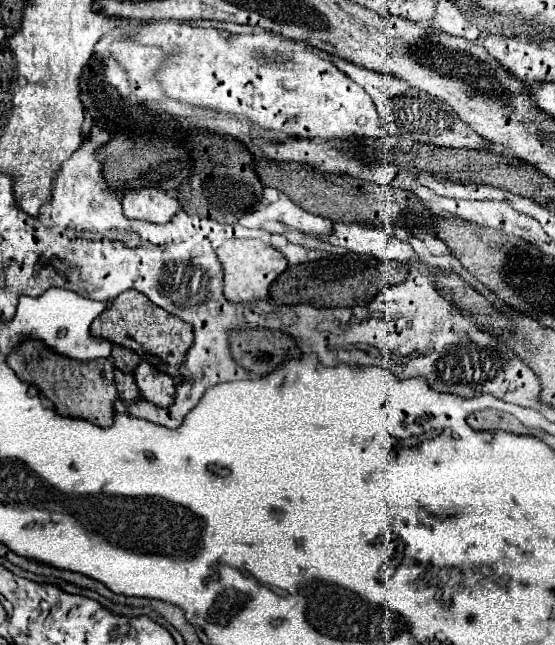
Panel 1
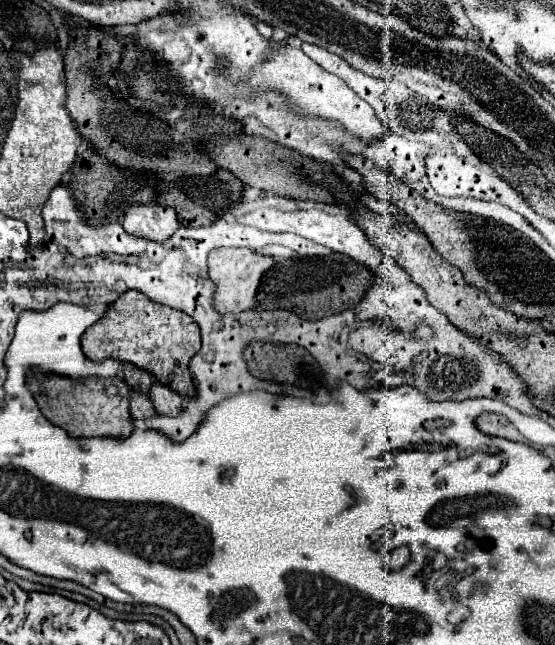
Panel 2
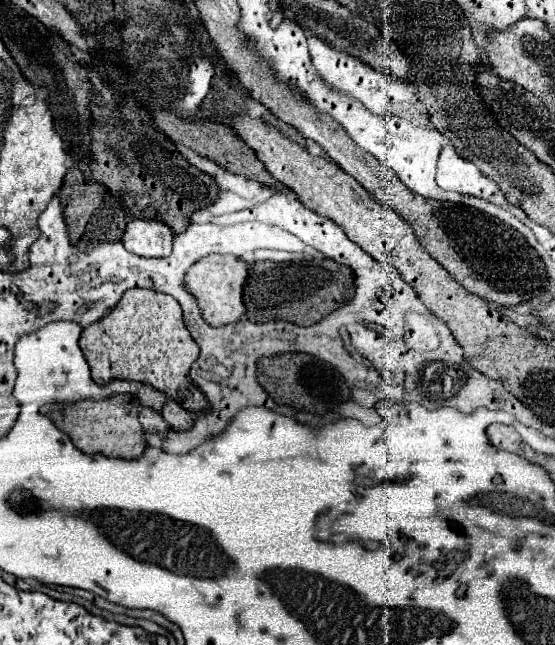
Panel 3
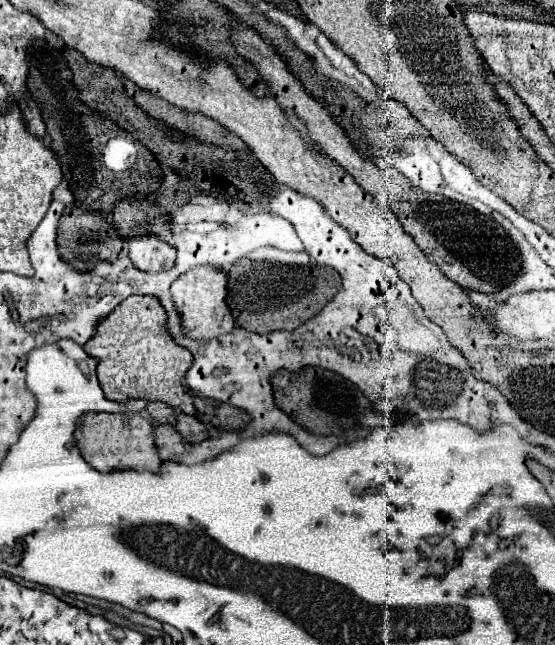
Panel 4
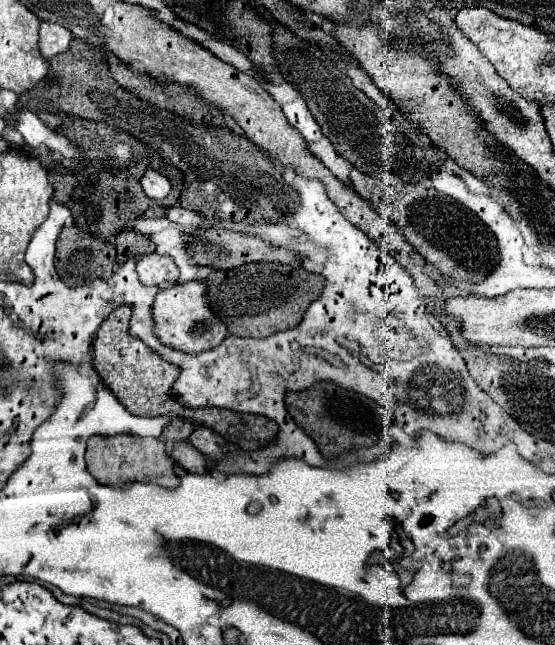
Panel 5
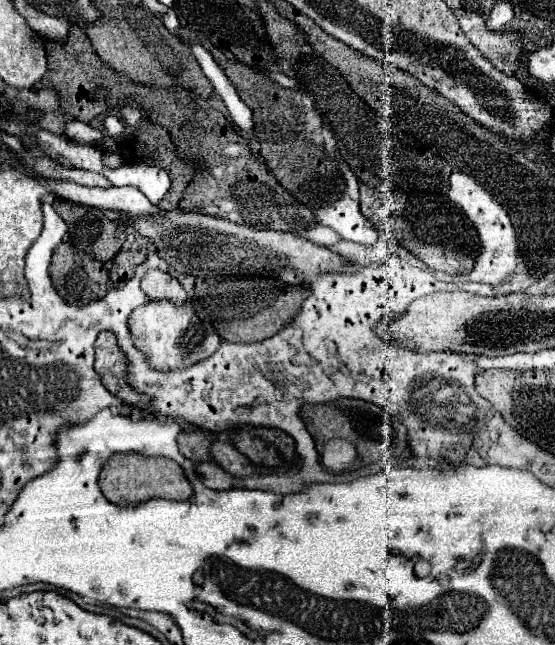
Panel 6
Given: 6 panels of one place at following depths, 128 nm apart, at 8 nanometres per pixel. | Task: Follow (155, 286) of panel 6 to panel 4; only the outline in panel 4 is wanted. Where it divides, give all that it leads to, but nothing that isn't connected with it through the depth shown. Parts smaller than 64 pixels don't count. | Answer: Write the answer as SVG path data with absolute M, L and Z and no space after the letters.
M142 236L128 240L130 260L138 270L162 272L170 270L176 260L176 250L158 236Z

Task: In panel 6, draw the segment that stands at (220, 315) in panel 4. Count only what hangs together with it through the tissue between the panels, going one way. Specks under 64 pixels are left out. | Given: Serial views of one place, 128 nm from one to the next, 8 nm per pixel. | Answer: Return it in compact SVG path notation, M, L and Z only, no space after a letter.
M166 300L146 302L144 306L136 308L130 314L128 328L130 328L130 336L136 348L144 352L144 356L150 360L148 364L158 372L188 368L212 356L220 346L220 336L216 334L216 330L210 324L196 318L190 302L182 306L174 306Z

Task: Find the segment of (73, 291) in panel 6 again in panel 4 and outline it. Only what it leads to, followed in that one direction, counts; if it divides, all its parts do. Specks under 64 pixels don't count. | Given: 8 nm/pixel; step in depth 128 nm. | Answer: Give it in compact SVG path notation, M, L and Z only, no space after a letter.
M70 204L66 206L60 226L58 226L58 252L66 264L70 264L78 272L90 270L94 264L102 262L106 256L116 256L120 254L124 246L124 240L116 234L116 228L110 224L108 218L96 214L96 212L84 212L78 206Z

